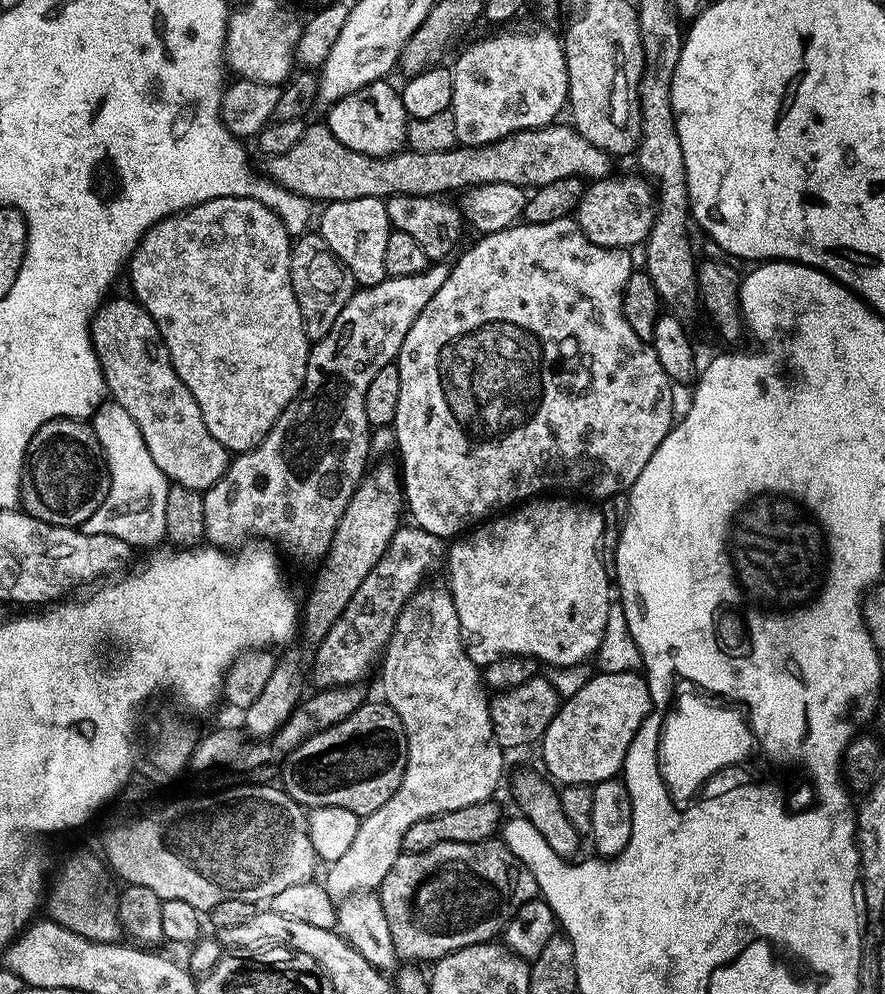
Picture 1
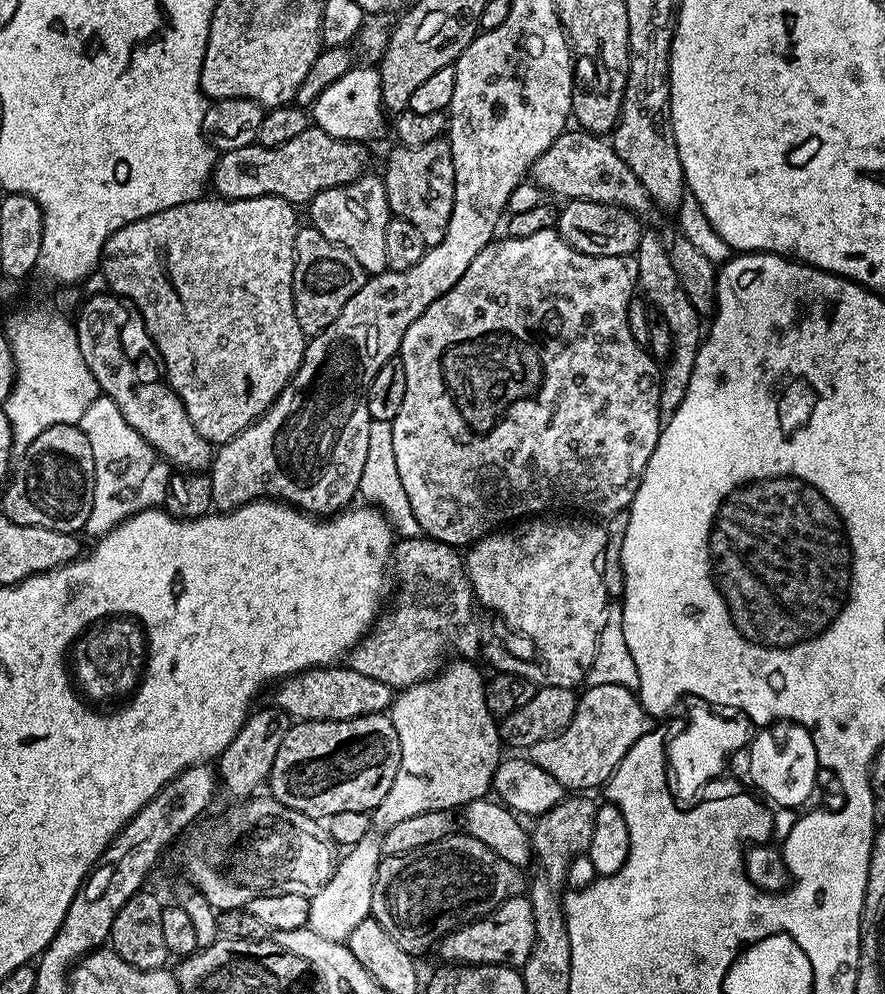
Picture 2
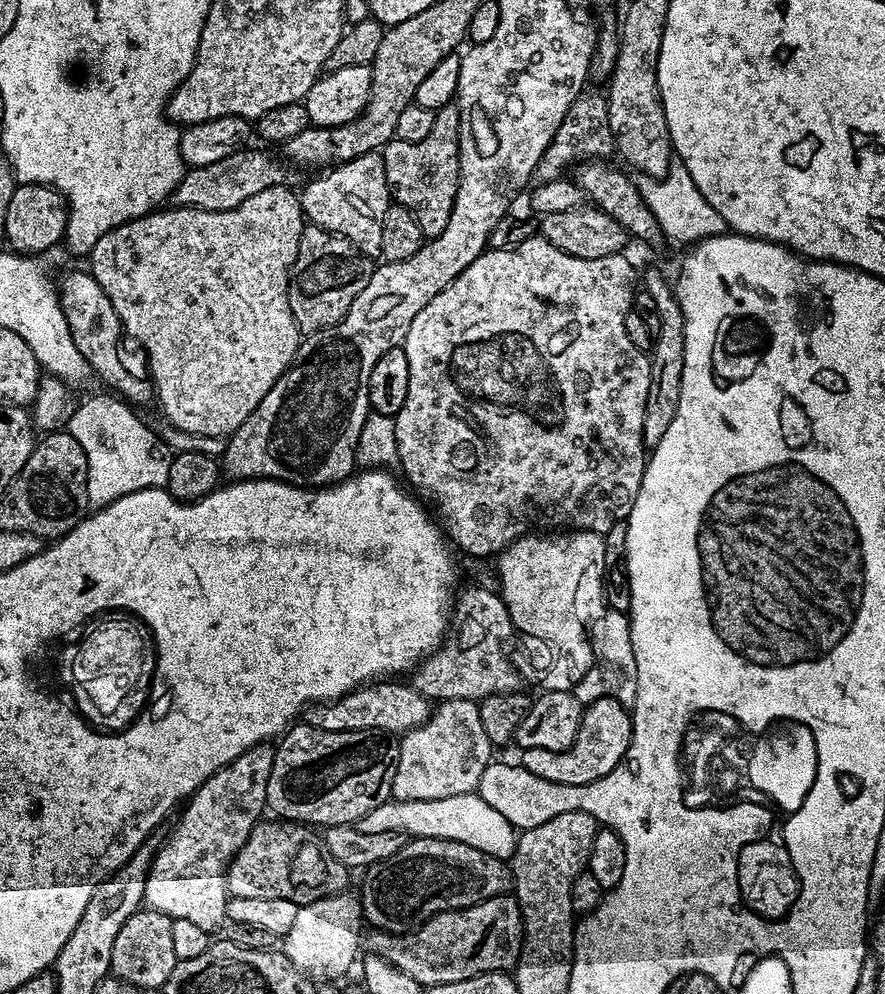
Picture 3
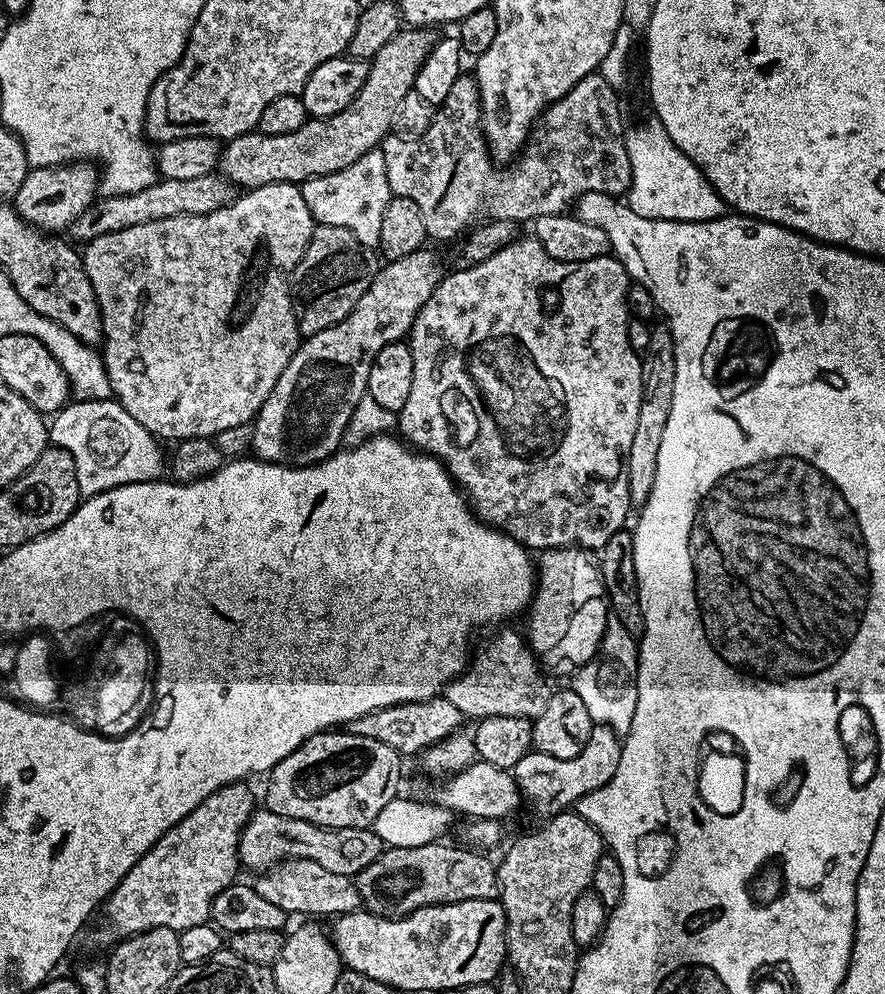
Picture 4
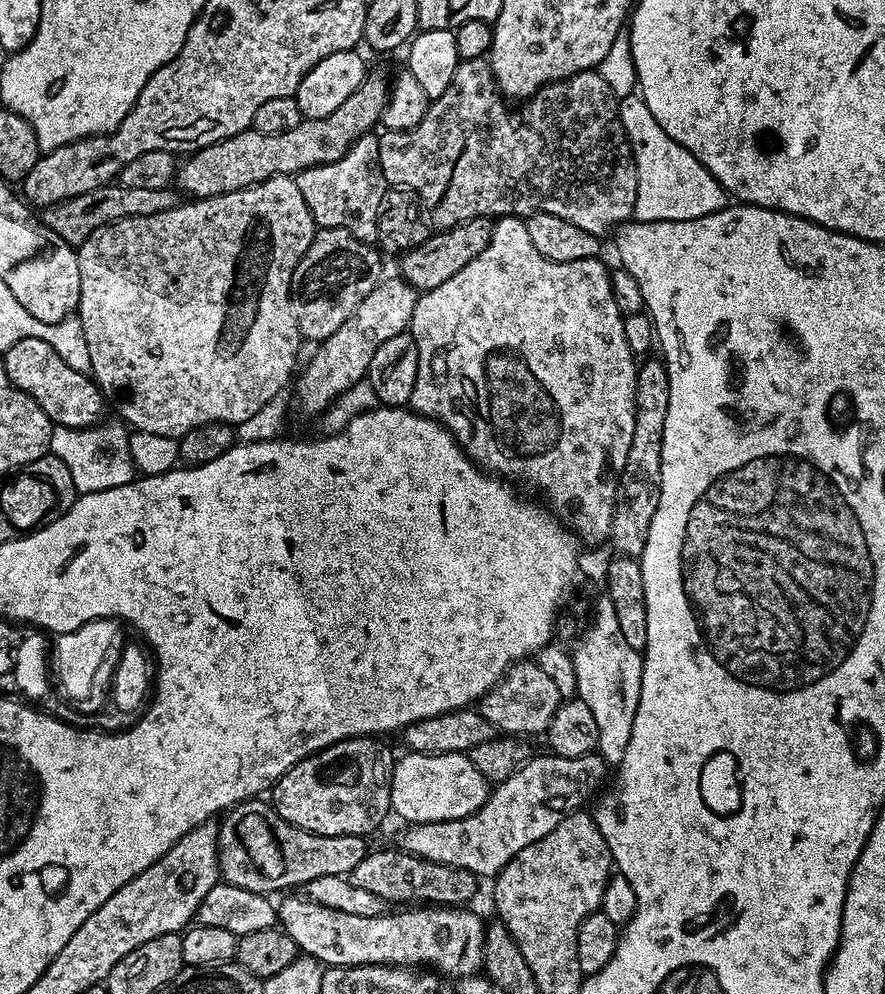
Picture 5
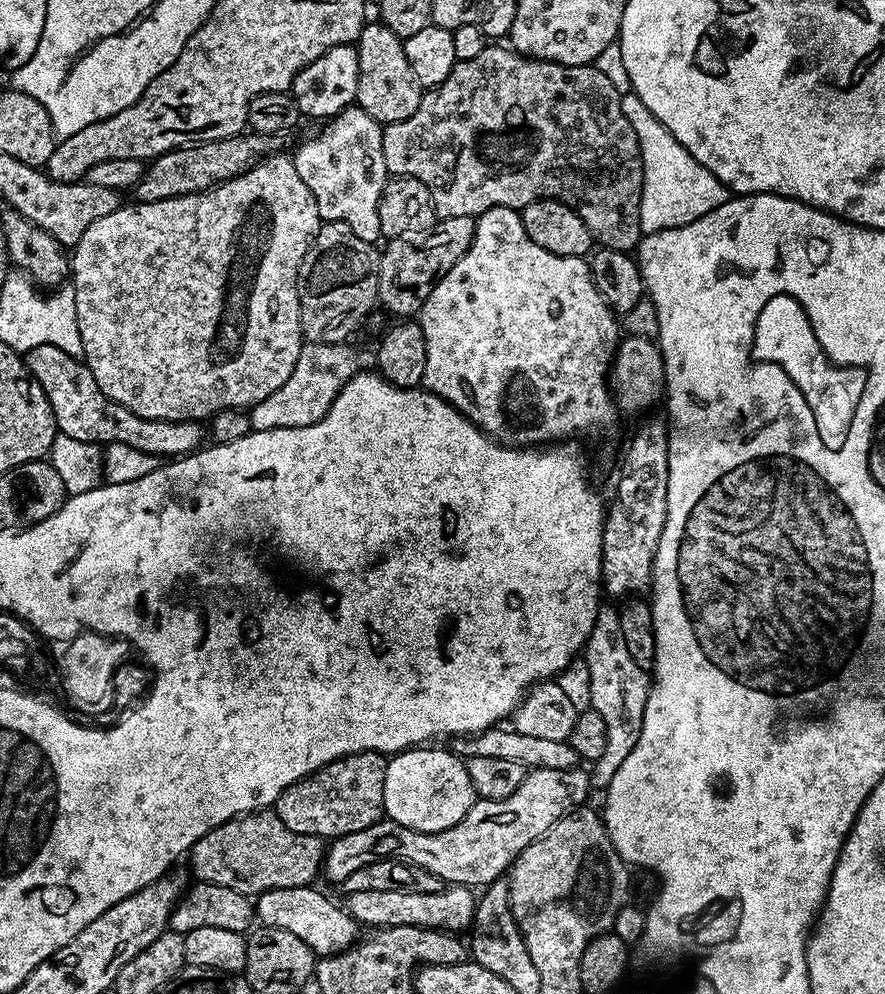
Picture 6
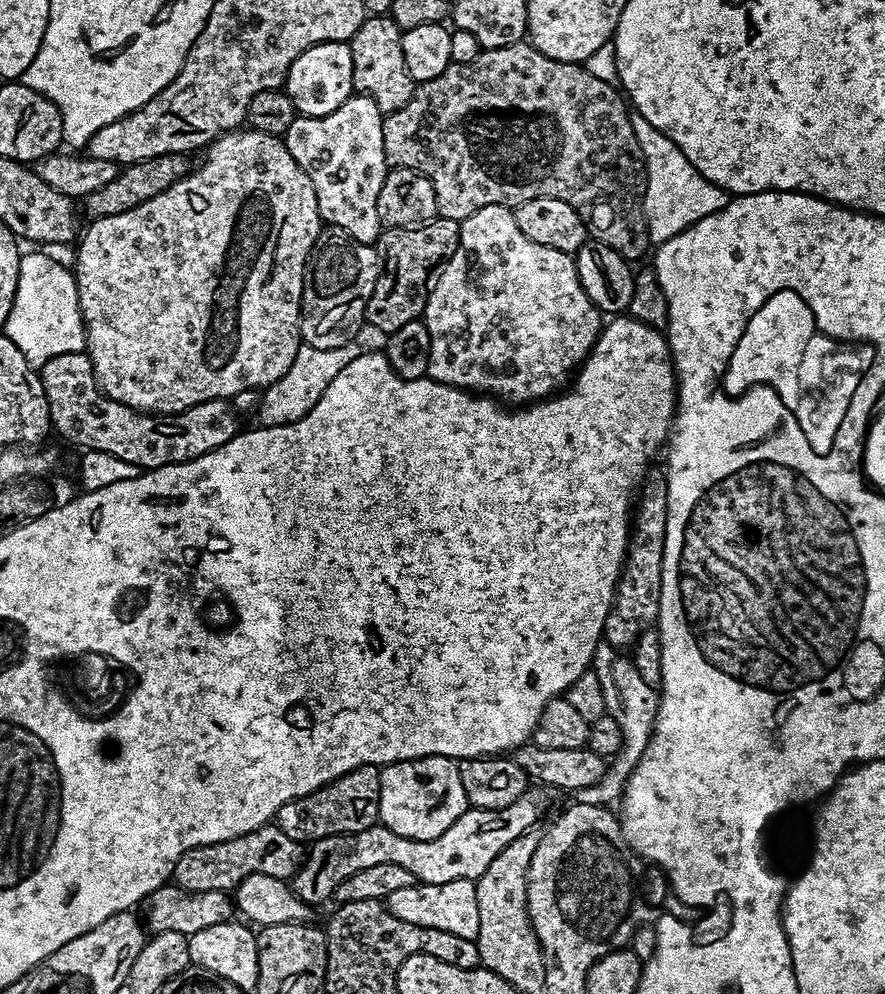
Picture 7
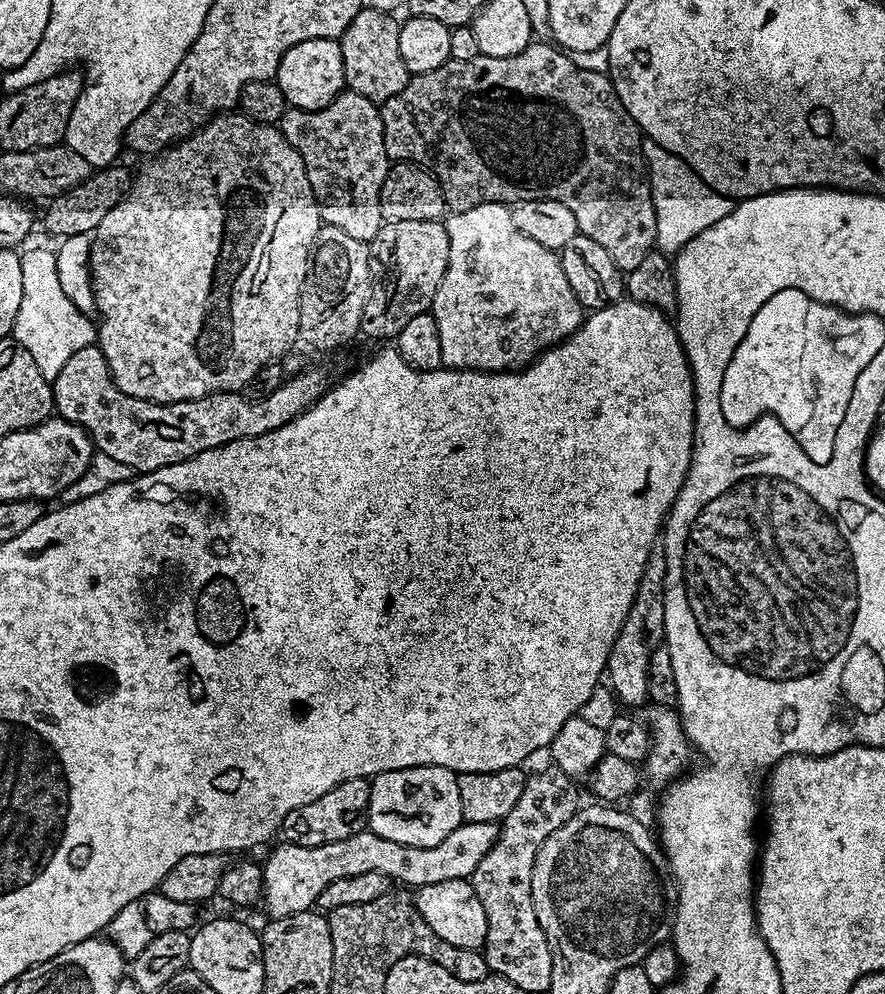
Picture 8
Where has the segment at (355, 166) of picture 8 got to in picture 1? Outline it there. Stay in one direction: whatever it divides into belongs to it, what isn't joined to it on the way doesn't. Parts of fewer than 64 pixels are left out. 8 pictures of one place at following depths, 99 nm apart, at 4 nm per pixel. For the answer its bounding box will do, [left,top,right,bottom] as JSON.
[318,198,394,288]

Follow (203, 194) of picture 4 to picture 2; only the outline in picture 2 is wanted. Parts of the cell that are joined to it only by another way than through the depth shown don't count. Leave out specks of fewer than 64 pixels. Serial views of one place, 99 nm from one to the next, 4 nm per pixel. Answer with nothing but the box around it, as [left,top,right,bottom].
[211,126,369,206]

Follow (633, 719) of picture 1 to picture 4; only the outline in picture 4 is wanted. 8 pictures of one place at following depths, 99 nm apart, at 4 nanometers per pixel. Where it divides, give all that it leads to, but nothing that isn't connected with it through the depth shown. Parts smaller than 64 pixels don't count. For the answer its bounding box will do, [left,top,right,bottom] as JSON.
[510,724,621,818]

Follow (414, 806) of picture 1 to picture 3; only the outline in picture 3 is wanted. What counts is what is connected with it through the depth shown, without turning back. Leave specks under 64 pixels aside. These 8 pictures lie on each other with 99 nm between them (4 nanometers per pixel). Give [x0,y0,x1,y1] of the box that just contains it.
[282,700,494,977]

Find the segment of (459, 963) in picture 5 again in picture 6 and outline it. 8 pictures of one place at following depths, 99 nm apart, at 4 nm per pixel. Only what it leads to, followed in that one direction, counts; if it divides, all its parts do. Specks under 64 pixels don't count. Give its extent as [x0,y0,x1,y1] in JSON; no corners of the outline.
[254,886,362,958]

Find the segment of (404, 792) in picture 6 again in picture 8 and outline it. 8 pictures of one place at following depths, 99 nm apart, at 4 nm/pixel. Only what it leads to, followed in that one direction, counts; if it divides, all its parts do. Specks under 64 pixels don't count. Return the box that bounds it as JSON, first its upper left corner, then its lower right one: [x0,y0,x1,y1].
[367,766,464,848]

